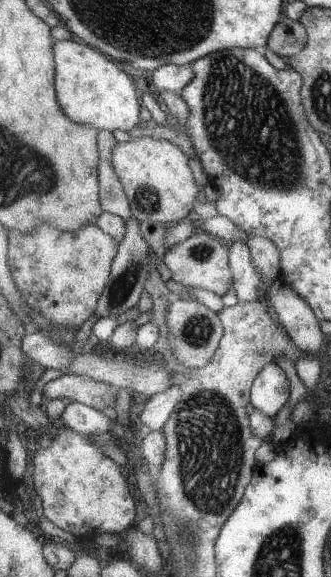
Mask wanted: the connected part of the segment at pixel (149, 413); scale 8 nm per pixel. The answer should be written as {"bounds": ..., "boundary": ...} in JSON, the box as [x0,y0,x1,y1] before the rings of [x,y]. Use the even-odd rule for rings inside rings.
{"bounds":[136,385,179,433],"boundary":[[[170,385],[164,391],[155,393],[149,401],[145,401],[143,413],[140,413],[136,419],[148,428],[149,433],[159,431],[159,427],[165,423],[169,411],[173,410],[177,399],[179,399],[179,387]]]}

